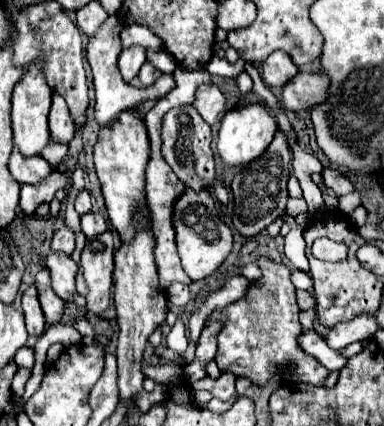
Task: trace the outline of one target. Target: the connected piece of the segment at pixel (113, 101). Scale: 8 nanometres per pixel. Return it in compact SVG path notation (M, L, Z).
M109 16L107 22L99 28L99 32L89 38L89 44L87 44L87 60L91 64L91 70L93 70L93 80L95 80L95 92L97 92L97 104L95 104L95 118L101 126L107 126L111 122L115 122L119 118L121 112L137 106L141 100L147 100L147 98L161 98L165 96L173 86L175 86L175 80L171 74L163 74L153 86L149 88L133 88L131 84L123 82L121 74L119 74L119 68L117 68L117 56L121 52L121 42L119 42L119 32L121 32L121 22L117 16Z

